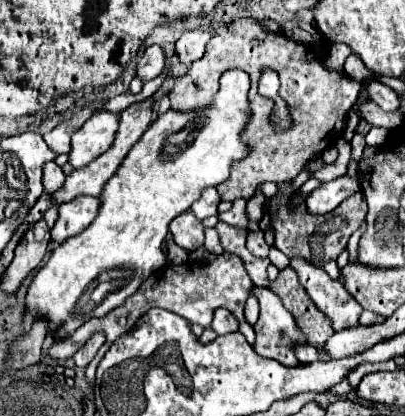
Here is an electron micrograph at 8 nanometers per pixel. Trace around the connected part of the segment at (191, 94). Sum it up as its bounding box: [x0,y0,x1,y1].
[169,19,361,201]

